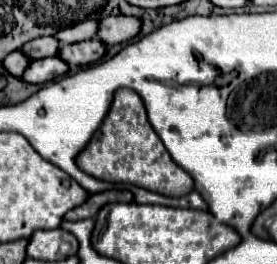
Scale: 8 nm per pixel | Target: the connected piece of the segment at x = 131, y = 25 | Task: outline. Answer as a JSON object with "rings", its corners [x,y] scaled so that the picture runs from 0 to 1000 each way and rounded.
{"rings":[[[379,61],[357,91],[357,144],[379,167],[437,167],[487,144],[509,114],[509,76],[487,61]]]}

